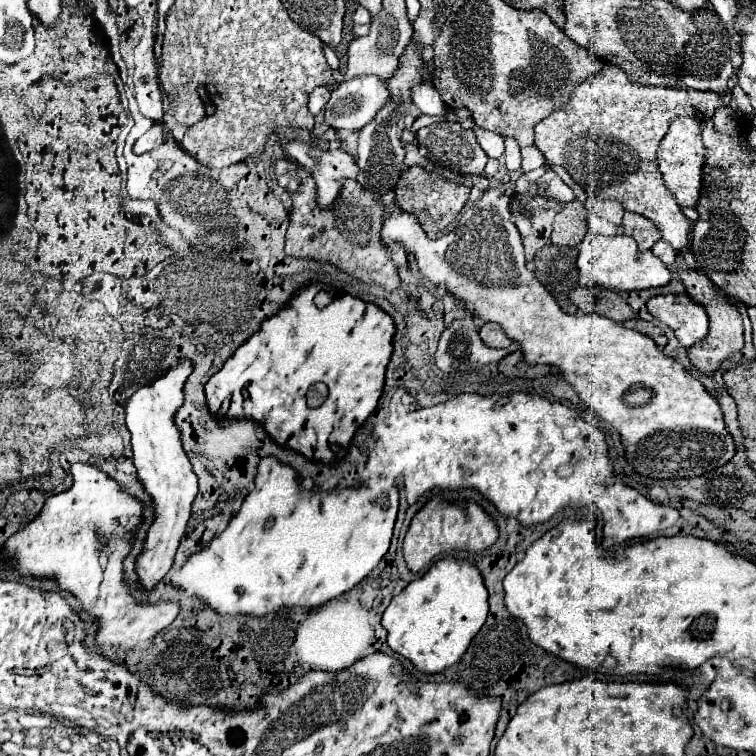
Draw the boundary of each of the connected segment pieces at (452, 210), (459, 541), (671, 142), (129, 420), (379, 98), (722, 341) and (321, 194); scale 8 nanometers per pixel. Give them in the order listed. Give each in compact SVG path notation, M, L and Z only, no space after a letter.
M420 166L408 168L402 174L402 178L400 178L394 192L396 192L396 204L402 210L408 210L408 212L416 214L420 218L420 224L422 224L424 232L442 232L442 230L446 230L458 218L458 214L464 208L464 204L468 200L468 194L470 194L470 190L466 186L458 186L458 184L448 182L448 180L442 180L436 174L426 172Z
M430 500L410 522L410 528L404 536L404 560L412 572L420 572L428 566L438 554L446 552L484 552L498 540L498 528L492 518L476 504L448 504Z
M676 118L668 134L662 138L660 150L658 150L658 166L664 176L664 184L668 192L676 198L676 202L684 208L696 208L702 196L706 158L704 158L704 146L702 146L700 132L702 132L700 122L696 122L694 118Z
M182 362L172 366L168 374L158 378L154 384L140 388L126 404L126 428L132 434L134 466L138 470L138 480L154 504L154 522L150 524L144 540L144 548L136 558L138 584L150 592L164 574L172 568L174 554L184 536L186 522L190 518L190 506L198 492L198 478L192 472L188 456L182 450L180 434L176 424L172 424L172 414L182 406L182 386L192 372L192 362Z
M356 76L338 84L324 108L328 126L360 130L388 102L390 94L376 76Z
M684 270L680 272L680 280L684 282L686 286L686 292L688 296L700 304L706 314L708 314L708 320L710 320L710 330L704 338L704 342L700 346L692 346L688 350L688 358L690 358L690 364L692 364L692 370L698 370L702 374L708 374L712 376L720 366L722 362L728 358L728 356L734 356L738 354L742 348L744 348L744 336L742 336L742 316L740 312L736 310L736 306L732 306L716 288L714 284L698 270Z
M286 137L282 138L281 146L290 151L292 158L297 159L299 165L314 178L316 204L320 210L330 210L330 206L340 198L344 180L356 180L358 176L354 158L340 148L320 150L302 140Z

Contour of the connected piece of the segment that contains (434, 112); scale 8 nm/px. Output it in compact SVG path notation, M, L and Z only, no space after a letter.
M430 84L412 88L412 100L420 108L422 114L428 114L428 116L444 116L446 114L446 106L444 106L440 94Z

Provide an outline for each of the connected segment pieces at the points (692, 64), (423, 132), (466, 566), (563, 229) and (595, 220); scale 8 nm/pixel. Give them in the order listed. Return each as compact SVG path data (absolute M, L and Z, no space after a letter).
M710 8L706 12L700 12L694 16L698 32L694 38L690 38L690 44L686 46L686 56L680 60L682 64L682 86L690 86L696 90L712 90L720 94L720 98L728 96L728 80L734 74L734 66L730 62L730 46L728 46L728 32L724 26L720 26L718 14Z
M434 122L418 130L418 146L426 148L426 156L430 162L438 164L450 174L470 174L470 176L484 176L484 166L488 162L488 154L478 144L472 130L462 128L458 122Z
M442 558L434 562L422 578L410 582L398 596L392 598L390 606L382 616L382 626L388 630L388 646L396 654L408 658L414 664L414 668L420 670L422 674L436 674L460 662L472 638L484 626L486 616L488 616L488 592L478 568L466 560Z
M574 200L564 204L564 208L554 218L552 244L576 246L586 234L586 208L582 202Z
M588 214L588 232L590 234L602 234L602 236L616 236L618 228L610 222L604 222L596 214Z

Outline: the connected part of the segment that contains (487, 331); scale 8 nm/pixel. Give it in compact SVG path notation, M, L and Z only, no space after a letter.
M484 324L480 328L480 338L486 346L490 348L508 348L512 344L512 340L506 338L506 334L502 332L502 328L498 324Z

